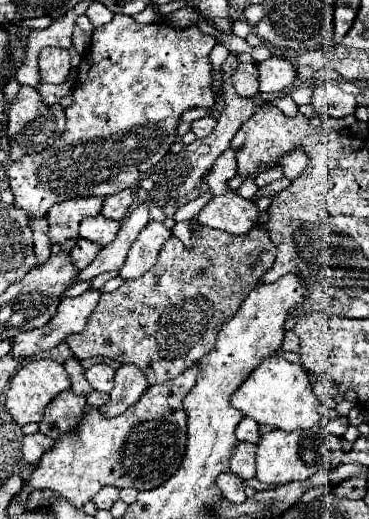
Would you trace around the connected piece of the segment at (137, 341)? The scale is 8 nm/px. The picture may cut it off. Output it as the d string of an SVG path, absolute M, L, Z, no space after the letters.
M198 225L192 229L192 241L194 247L186 249L180 239L170 237L158 255L158 263L148 273L138 279L124 281L122 287L112 293L102 293L94 313L86 323L86 329L78 335L66 337L66 343L70 345L76 359L82 361L90 357L110 357L122 365L132 363L142 369L148 387L152 387L176 379L202 355L214 349L216 335L222 325L236 315L240 303L256 287L256 281L272 267L276 259L276 247L270 241L268 231L264 231L260 225L242 237Z

